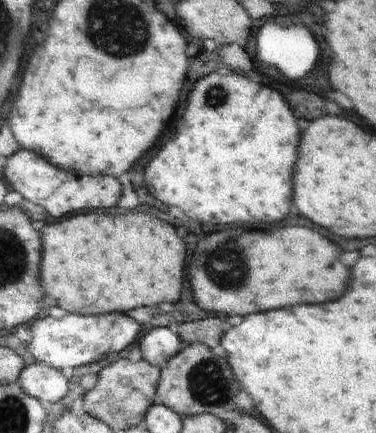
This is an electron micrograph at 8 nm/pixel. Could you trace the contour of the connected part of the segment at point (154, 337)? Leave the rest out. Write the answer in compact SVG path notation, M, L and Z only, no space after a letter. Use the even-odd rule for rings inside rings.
M167 325L154 327L147 332L139 346L143 360L160 368L182 348L183 342L176 335L174 327Z

